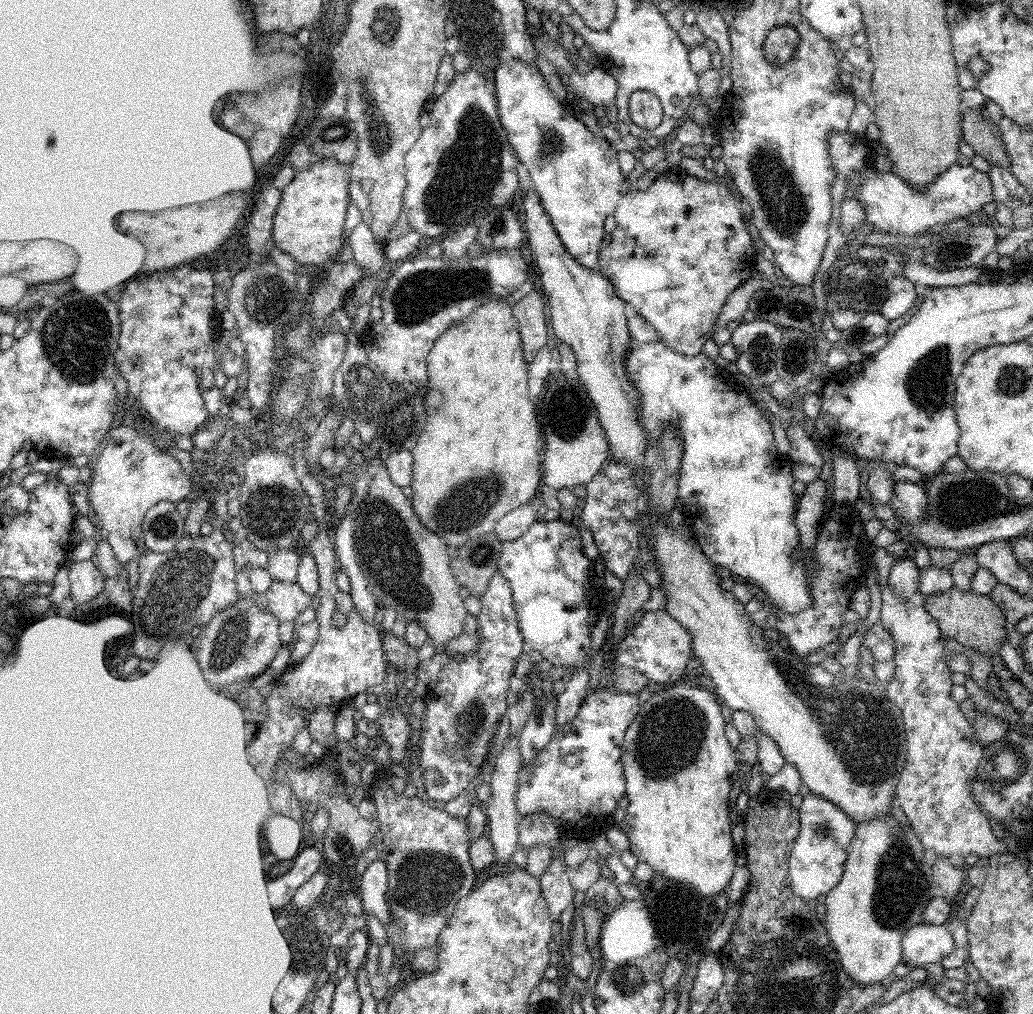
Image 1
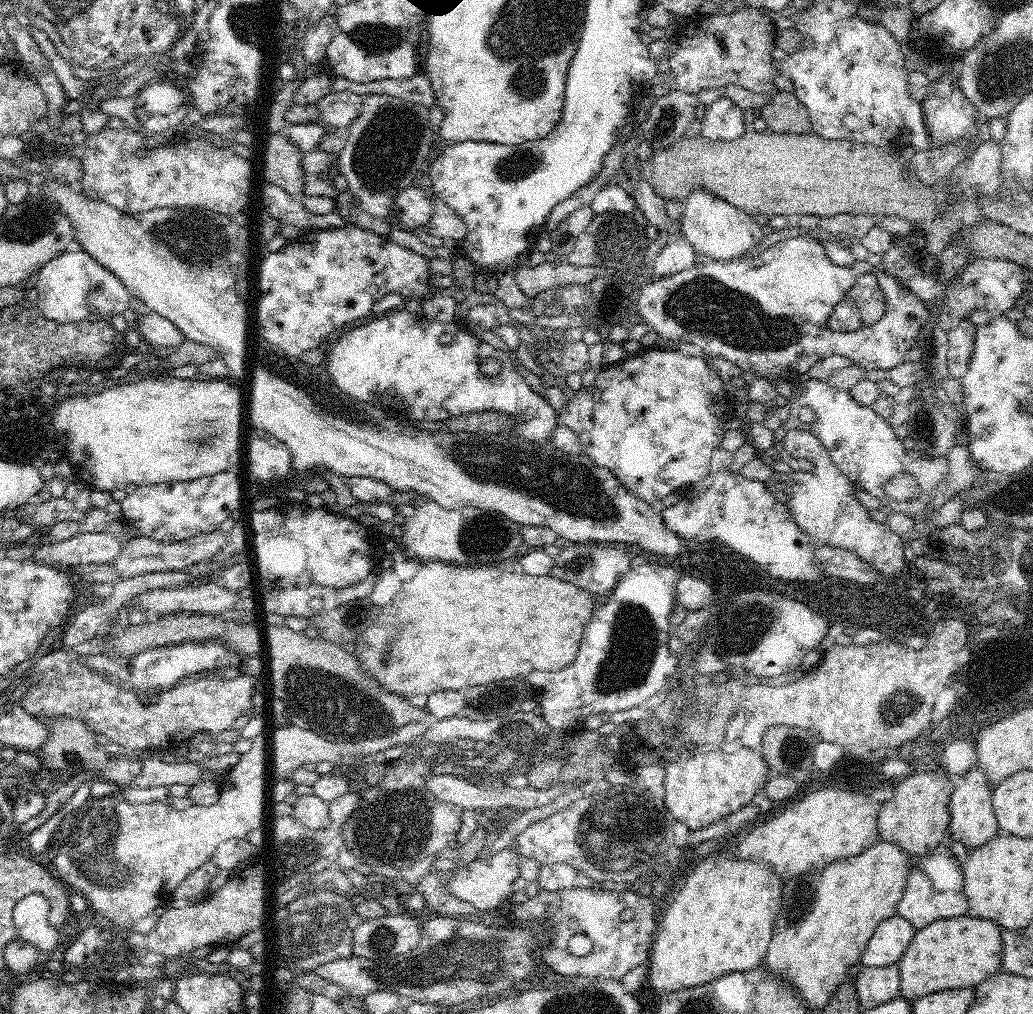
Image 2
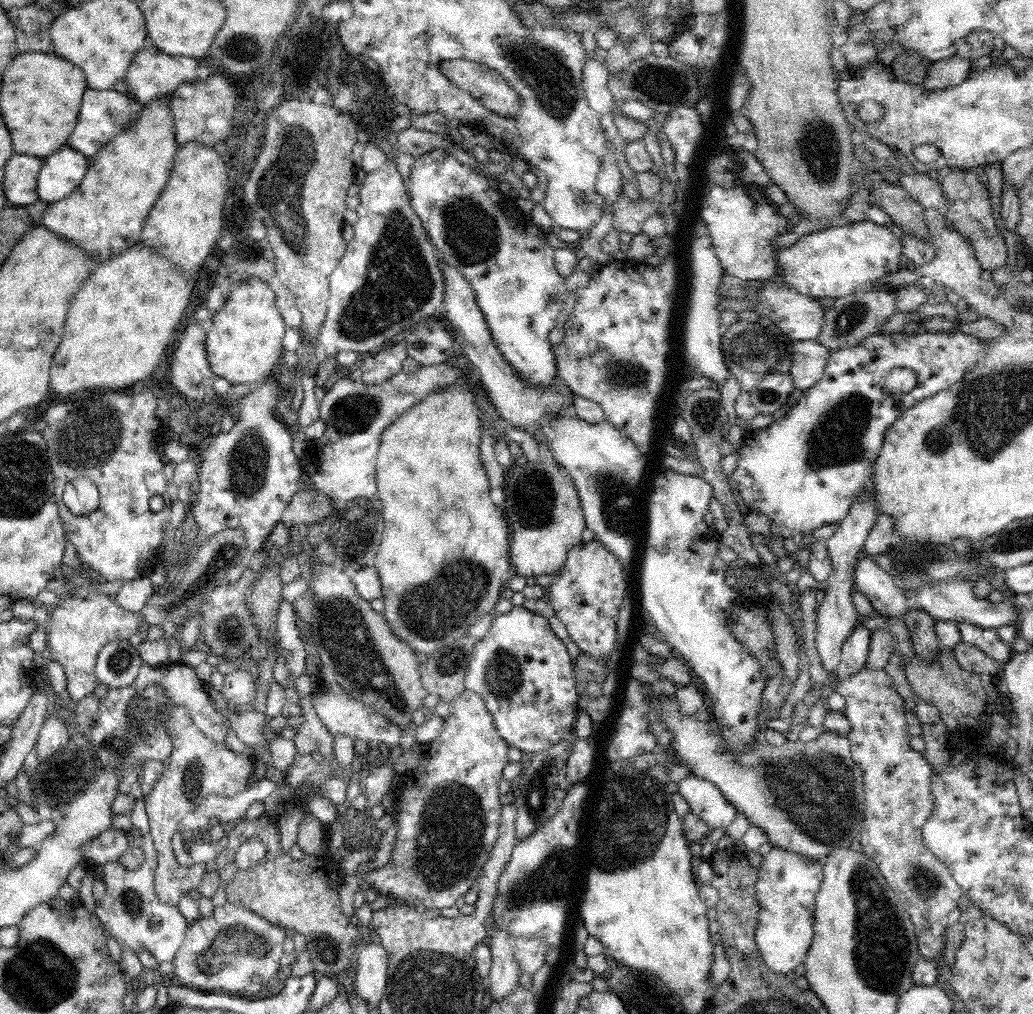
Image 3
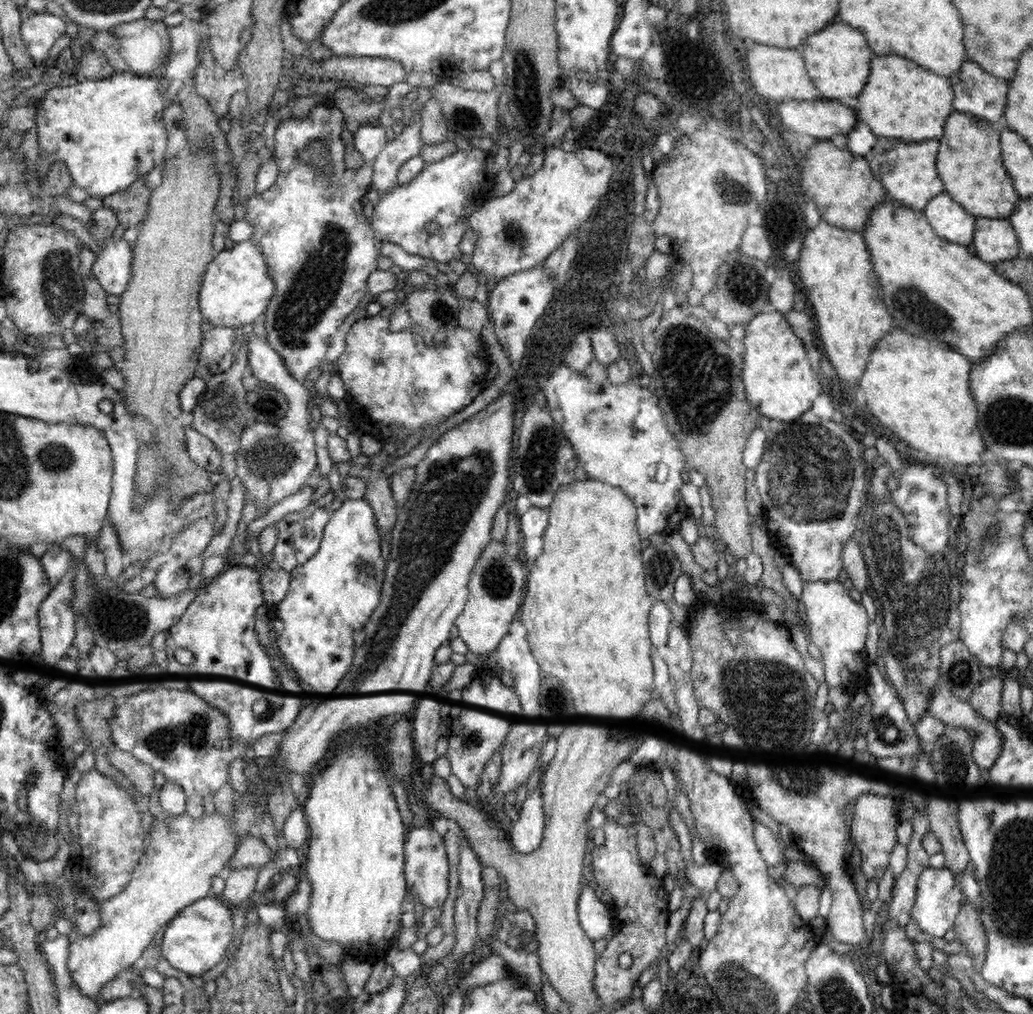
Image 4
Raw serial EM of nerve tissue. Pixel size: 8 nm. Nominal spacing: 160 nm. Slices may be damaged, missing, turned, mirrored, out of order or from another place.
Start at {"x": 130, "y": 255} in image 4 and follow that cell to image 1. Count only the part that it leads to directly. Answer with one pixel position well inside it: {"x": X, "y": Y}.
{"x": 895, "y": 209}

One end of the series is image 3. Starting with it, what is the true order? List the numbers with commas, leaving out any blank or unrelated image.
3, 1, 2, 4

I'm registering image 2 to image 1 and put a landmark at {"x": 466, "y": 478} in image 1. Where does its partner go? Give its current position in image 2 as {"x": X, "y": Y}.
{"x": 430, "y": 635}

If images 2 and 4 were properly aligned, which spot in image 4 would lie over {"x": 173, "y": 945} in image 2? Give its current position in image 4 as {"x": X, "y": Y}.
{"x": 864, "y": 926}

